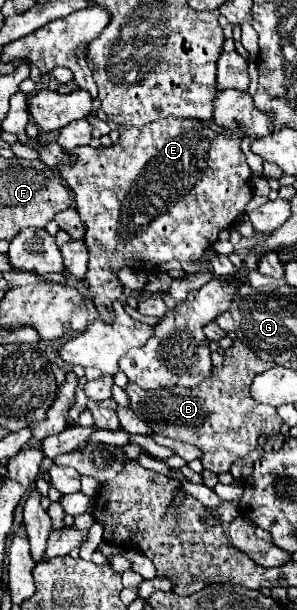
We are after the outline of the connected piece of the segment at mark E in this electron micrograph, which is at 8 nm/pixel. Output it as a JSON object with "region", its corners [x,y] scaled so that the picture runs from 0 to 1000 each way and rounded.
{"region":[[[566,192],[498,202],[478,211],[424,215],[424,221],[404,221],[404,231],[370,241],[310,244],[290,238],[256,241],[256,248],[229,248],[256,267],[202,274],[195,287],[249,316],[256,343],[290,372],[283,395],[303,411],[303,428],[283,457],[310,480],[330,520],[350,523],[350,530],[377,530],[377,497],[418,477],[411,461],[397,461],[397,454],[370,454],[370,441],[404,444],[411,434],[424,434],[505,444],[505,434],[532,438],[566,428],[599,428],[626,448],[714,444],[707,434],[646,438],[640,431],[673,425],[687,411],[734,395],[734,382],[747,375],[774,375],[788,369],[848,326],[848,280],[808,244],[815,221],[815,211],[754,211],[747,218],[727,218],[687,198]]]}

